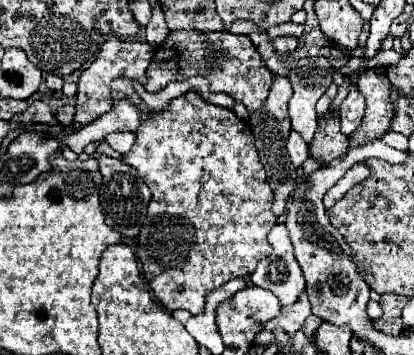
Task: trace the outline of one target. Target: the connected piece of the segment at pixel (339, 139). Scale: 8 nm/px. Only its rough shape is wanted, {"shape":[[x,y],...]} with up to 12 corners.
{"shape":[[337,113],[319,119],[309,145],[311,157],[329,165],[349,145]]}

